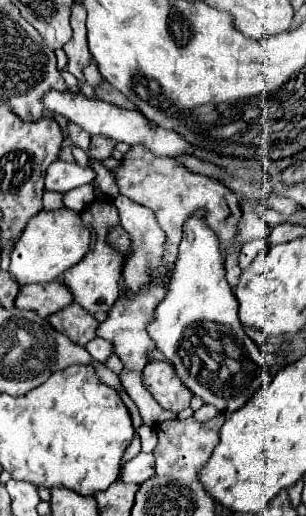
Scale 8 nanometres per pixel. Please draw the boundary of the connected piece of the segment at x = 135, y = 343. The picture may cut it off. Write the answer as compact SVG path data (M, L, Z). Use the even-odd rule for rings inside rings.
M170 273L166 277L166 281L162 285L154 285L154 287L148 287L144 289L142 293L138 293L136 297L120 297L114 307L110 309L108 313L108 319L104 323L100 323L98 327L98 337L102 339L108 339L112 341L114 345L114 351L116 355L120 357L120 361L124 363L124 371L140 371L146 367L148 363L148 353L156 349L156 343L150 339L146 327L150 325L150 321L154 319L154 309L156 305L164 299L166 295L166 285L168 285L168 279L170 279Z

